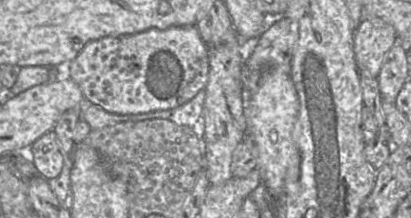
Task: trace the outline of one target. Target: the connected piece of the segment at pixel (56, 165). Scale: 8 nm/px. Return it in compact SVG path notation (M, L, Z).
M53 131L42 135L31 146L32 163L39 175L47 180L59 176L64 164L58 139Z

